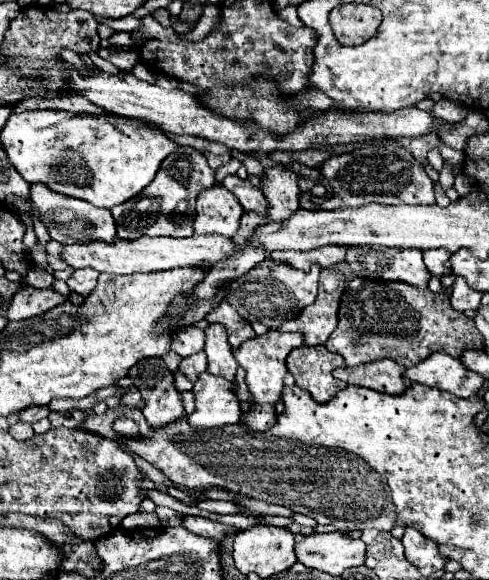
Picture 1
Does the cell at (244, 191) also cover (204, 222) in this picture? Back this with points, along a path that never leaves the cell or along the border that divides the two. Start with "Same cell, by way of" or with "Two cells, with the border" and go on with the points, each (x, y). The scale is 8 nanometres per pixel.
Two cells, with the border (222, 184), (223, 187), (226, 187), (231, 193), (235, 194), (235, 197), (246, 212)

